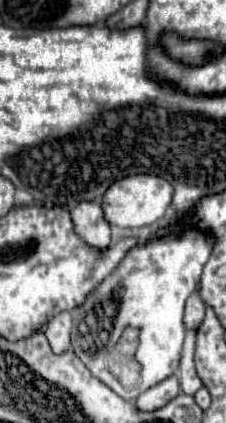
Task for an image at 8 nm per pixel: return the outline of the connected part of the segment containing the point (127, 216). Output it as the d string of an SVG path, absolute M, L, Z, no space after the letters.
M132 175L108 187L108 191L104 193L102 209L104 209L104 217L108 219L108 223L118 225L118 227L138 229L138 227L146 227L162 219L166 215L166 209L172 203L172 197L174 197L174 187L166 179L158 175Z

